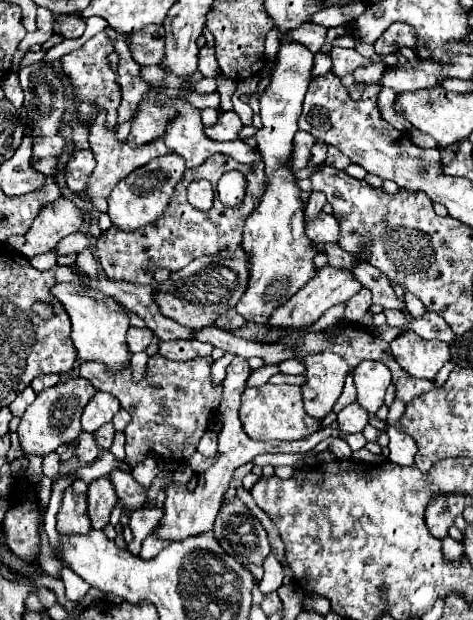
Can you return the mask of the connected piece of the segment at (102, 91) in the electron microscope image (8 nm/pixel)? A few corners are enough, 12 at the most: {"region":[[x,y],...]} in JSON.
{"region":[[98,32],[62,58],[82,102],[78,118],[94,104],[116,124],[120,86],[106,56],[112,42]]}

